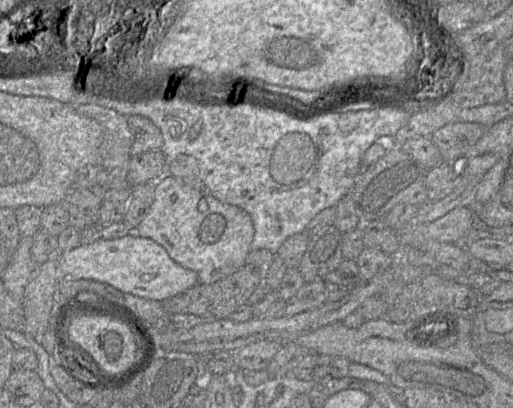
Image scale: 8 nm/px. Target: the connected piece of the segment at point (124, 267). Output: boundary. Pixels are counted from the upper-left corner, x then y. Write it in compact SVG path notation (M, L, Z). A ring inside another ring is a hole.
M135 232L117 239L100 238L91 244L80 244L67 252L60 252L58 265L63 278L95 280L124 293L159 302L176 296L199 282L196 272L173 261L157 242Z

